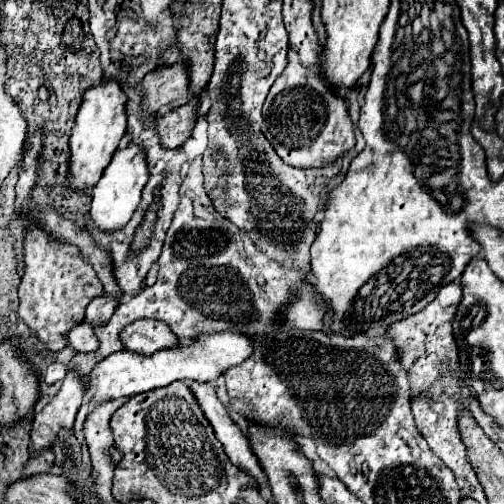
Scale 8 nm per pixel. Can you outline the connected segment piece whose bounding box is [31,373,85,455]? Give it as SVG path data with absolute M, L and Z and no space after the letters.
M67 373L61 389L49 401L49 405L39 411L31 427L31 453L39 455L57 441L61 429L71 429L77 409L83 399L83 377Z

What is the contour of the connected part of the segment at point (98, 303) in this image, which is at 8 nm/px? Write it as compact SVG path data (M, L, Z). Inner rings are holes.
M101 295L101 297L95 297L89 305L87 305L87 311L85 311L85 321L97 329L99 325L105 325L105 321L111 319L113 311L117 307L117 301L109 295Z

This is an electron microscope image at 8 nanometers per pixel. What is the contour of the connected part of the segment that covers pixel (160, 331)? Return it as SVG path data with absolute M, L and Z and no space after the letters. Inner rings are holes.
M141 319L131 323L121 333L121 339L125 341L125 349L141 355L149 355L157 349L169 349L173 345L179 345L177 335L169 329L169 325L155 319Z

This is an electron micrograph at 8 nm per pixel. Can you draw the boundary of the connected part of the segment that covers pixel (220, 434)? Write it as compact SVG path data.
M191 381L189 387L197 397L201 409L205 411L205 417L213 425L217 439L223 443L231 463L237 465L243 473L249 473L251 477L255 477L261 493L269 493L269 481L265 481L265 473L261 473L261 467L257 465L257 459L249 449L247 435L243 435L239 427L231 421L229 413L225 411L225 407L215 395L215 387L211 383L197 383L197 381Z

